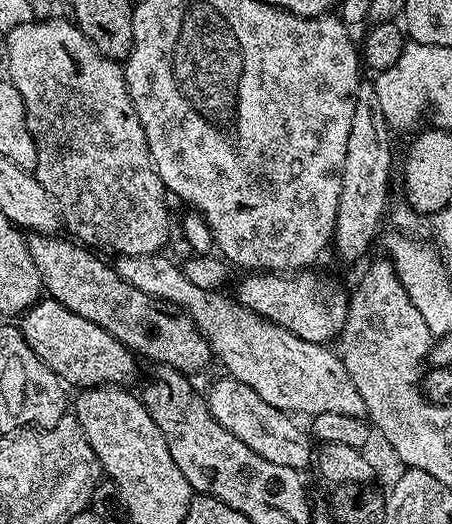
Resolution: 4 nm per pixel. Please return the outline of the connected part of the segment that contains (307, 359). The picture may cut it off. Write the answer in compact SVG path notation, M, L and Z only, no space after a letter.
M159 252L121 255L115 258L114 268L130 287L181 307L208 341L213 358L226 366L225 374L229 378L260 393L268 405L295 416L348 413L348 417L363 417L367 414L364 397L360 397L360 389L352 385L341 354L334 352L333 355L329 346L296 337L296 333L263 319L222 291L203 290L188 281L181 268L164 256Z

